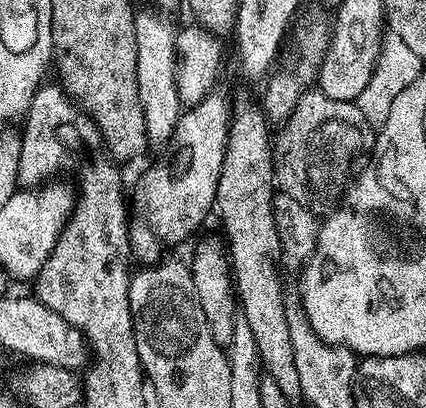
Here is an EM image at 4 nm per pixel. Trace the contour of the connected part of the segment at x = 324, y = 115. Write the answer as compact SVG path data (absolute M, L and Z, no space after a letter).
M305 92L281 130L274 154L274 178L279 189L304 206L335 207L349 189L356 157L367 146L369 149L374 138L374 127L362 116L359 105L330 100L319 92Z

